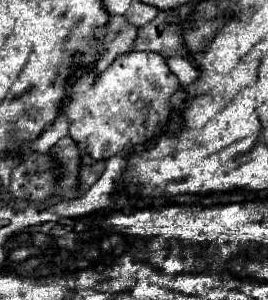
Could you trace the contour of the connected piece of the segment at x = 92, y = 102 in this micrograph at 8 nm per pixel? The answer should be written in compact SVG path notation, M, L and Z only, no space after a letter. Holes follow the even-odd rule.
M129 52L119 56L93 84L91 72L83 74L73 84L71 104L67 108L67 116L71 122L69 134L75 142L87 146L87 154L93 158L111 158L119 154L127 144L137 146L141 142L151 140L157 132L165 128L169 122L169 114L173 110L169 98L179 90L177 76L169 70L165 58L157 52ZM131 96L137 96L133 102ZM83 98L87 102L87 110L91 116L83 116ZM155 110L159 114L159 122L153 130L147 130L147 114Z

